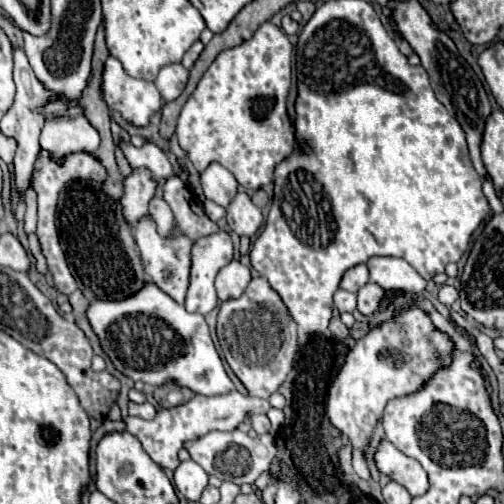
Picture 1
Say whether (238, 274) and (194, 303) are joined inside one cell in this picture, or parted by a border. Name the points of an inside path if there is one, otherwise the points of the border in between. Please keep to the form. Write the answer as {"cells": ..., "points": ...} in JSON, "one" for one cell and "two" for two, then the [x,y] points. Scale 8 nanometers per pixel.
{"cells":"two","points":[[221,302],[217,296],[214,281],[219,270],[223,266],[229,265],[229,262],[232,262],[236,257]]}

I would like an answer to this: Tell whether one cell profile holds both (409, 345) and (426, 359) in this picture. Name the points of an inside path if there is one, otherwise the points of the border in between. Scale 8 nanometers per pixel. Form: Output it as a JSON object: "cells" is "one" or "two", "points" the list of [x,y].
{"cells":"one","points":[[421,348]]}

